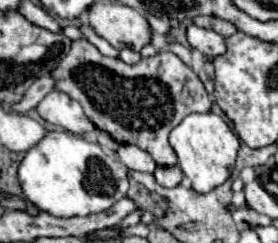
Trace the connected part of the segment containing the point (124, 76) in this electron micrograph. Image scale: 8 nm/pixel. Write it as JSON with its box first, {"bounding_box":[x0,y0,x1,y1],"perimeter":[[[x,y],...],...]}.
{"bounding_box":[52,40,212,166],"perimeter":[[[88,40],[72,42],[70,52],[52,68],[54,90],[68,94],[84,108],[96,128],[108,132],[118,144],[134,144],[146,150],[158,166],[174,166],[176,152],[168,144],[168,134],[192,112],[208,112],[212,106],[200,78],[172,52],[142,58],[130,66],[118,58],[102,56]]]}

